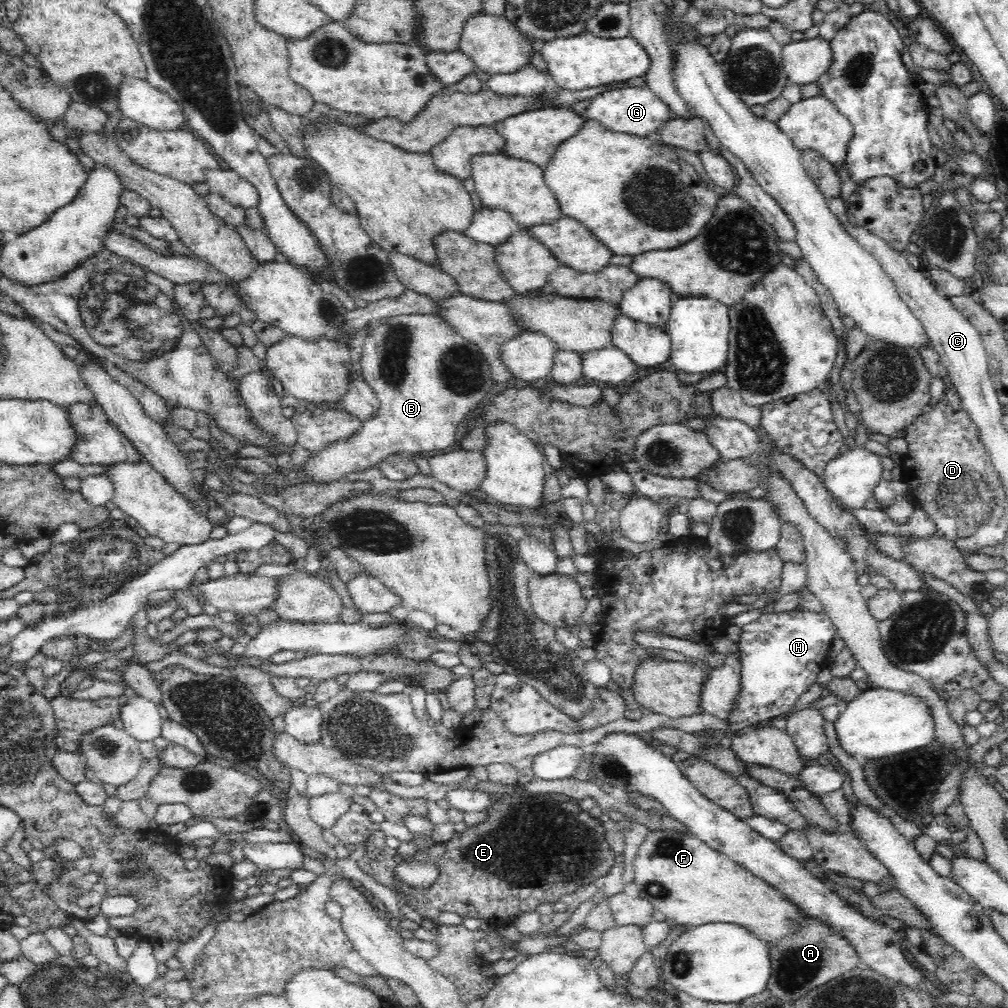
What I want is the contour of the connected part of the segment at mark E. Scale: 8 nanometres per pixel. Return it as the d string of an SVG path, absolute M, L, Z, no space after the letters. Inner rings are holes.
M553 793L542 796L528 796L516 798L520 794L504 794L495 796L487 811L485 820L477 825L468 827L464 832L456 832L454 836L443 843L435 843L422 850L417 850L409 857L397 857L399 861L414 862L414 860L427 859L438 866L440 874L432 886L422 889L408 887L399 882L394 875L392 858L374 856L374 838L368 836L365 844L364 856L357 862L358 866L368 873L378 883L389 888L391 882L398 884L399 890L407 900L407 904L423 919L438 921L444 912L455 913L458 918L480 918L496 928L511 925L514 920L526 912L536 911L543 902L556 902L559 898L570 896L578 886L586 886L597 882L606 876L614 864L615 853L606 842L605 828L602 820L592 817L585 812L578 802L564 795ZM532 834L542 834L536 842L532 842Z

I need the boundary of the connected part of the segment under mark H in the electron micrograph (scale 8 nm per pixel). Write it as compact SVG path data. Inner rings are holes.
M797 609L774 613L764 611L757 620L746 624L742 628L740 641L737 643L741 653L741 682L742 691L737 697L737 704L733 714L725 720L726 730L698 730L705 732L705 735L698 737L702 745L706 747L730 747L731 741L725 740L730 732L740 730L744 727L764 725L768 720L780 717L792 710L802 694L810 690L810 686L817 682L818 673L827 665L828 651L831 651L836 627L831 618L823 611L810 612L808 610L797 611Z

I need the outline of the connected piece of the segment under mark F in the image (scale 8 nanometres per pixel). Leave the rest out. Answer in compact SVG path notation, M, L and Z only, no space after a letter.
M650 830L637 850L633 869L633 882L640 888L639 897L650 901L657 911L663 912L668 924L689 924L693 927L712 923L736 924L749 929L768 946L795 931L806 916L778 889L750 874L750 871L740 867L739 864L726 858L726 855L710 848L710 845L690 833Z

